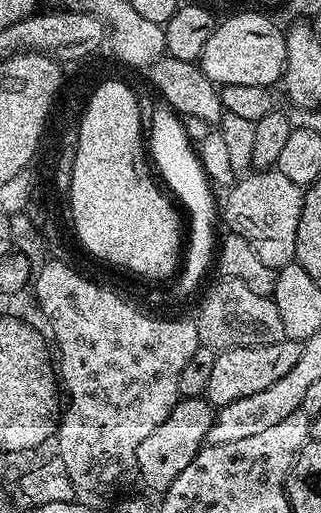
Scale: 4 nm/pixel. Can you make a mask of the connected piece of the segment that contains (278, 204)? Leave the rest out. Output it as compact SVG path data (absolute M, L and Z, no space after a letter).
M253 170L242 175L224 196L223 222L225 218L229 227L226 229L244 238L266 266L276 270L296 261L295 238L299 234L299 218L305 201L302 185L291 182L287 174L276 170Z

